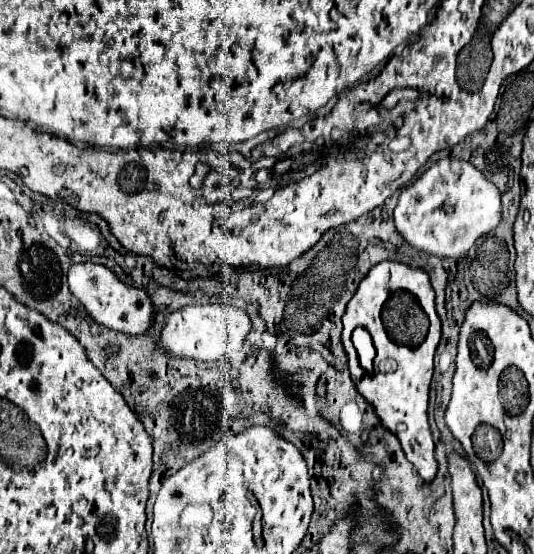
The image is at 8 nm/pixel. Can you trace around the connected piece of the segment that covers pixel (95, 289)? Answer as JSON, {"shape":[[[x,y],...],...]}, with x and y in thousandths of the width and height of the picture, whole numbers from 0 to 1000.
{"shape":[[[144,475],[144,478],[137,478],[129,486],[129,518],[133,518],[133,529],[155,547],[155,554],[189,587],[197,587],[204,594],[215,594],[215,597],[242,601],[242,605],[275,601],[283,594],[287,554],[283,554],[279,532],[268,522],[253,522],[253,518],[234,514],[200,482],[178,478],[178,475]]]}

